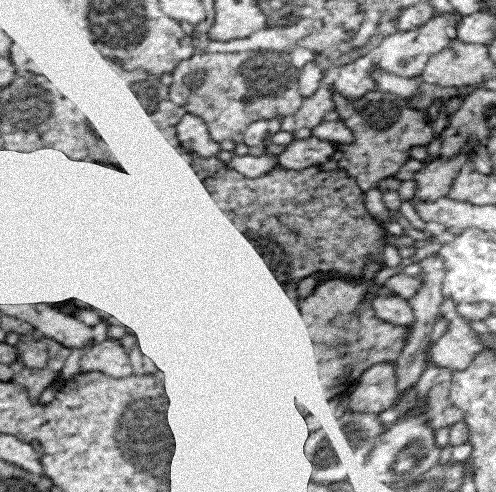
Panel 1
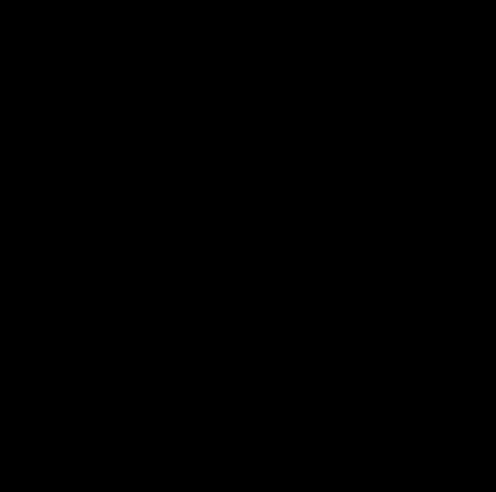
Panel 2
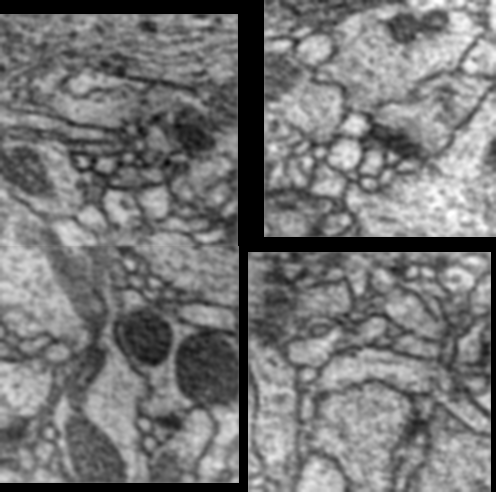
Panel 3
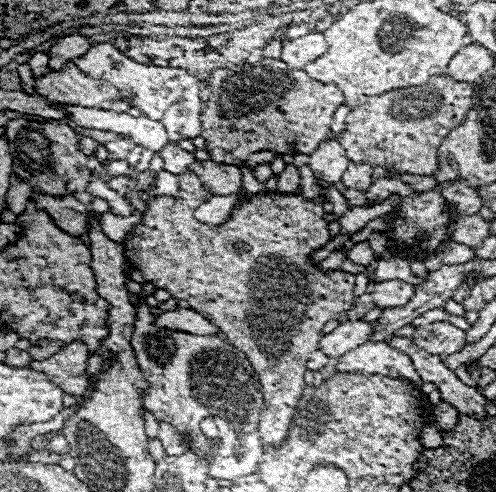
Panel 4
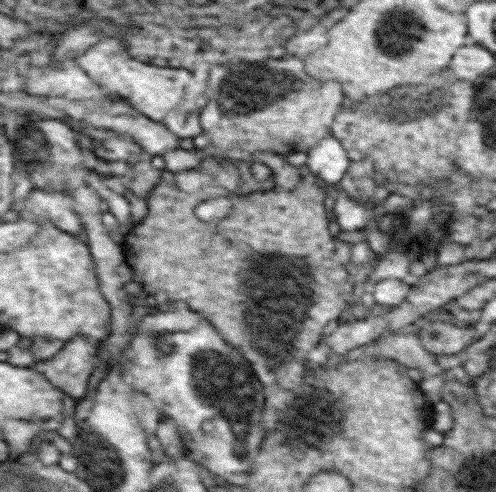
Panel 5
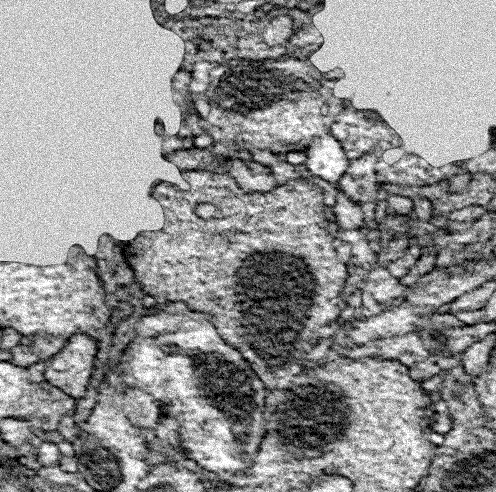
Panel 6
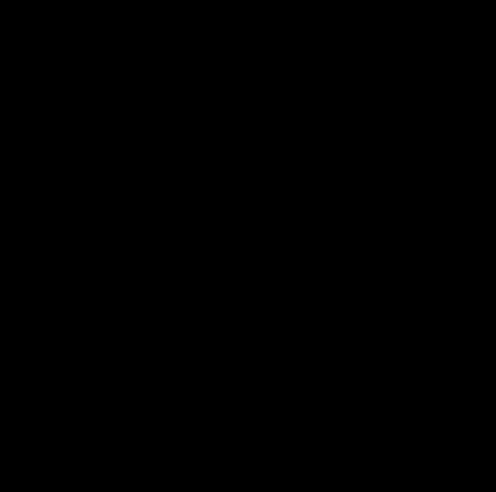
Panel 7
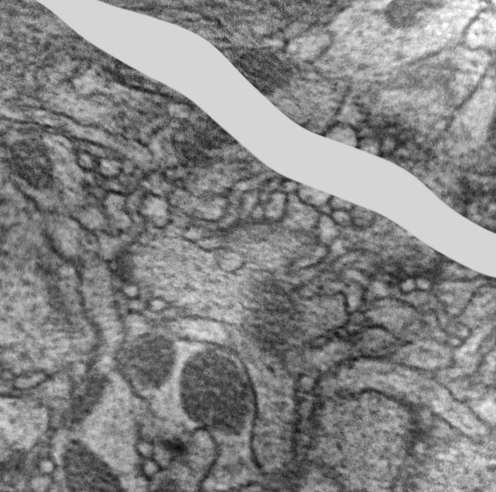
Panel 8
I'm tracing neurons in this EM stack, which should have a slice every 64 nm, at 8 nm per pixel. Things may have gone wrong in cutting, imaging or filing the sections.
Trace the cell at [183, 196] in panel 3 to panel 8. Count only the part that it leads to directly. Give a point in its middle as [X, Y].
[205, 209]

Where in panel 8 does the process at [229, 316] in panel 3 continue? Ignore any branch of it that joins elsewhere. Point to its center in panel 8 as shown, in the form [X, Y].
[195, 328]

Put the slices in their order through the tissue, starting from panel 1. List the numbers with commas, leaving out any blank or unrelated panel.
1, 6, 5, 4, 8, 3

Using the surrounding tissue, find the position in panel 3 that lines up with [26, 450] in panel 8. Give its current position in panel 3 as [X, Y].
[29, 417]

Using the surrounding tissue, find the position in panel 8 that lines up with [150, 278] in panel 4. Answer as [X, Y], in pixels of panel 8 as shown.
[143, 292]

